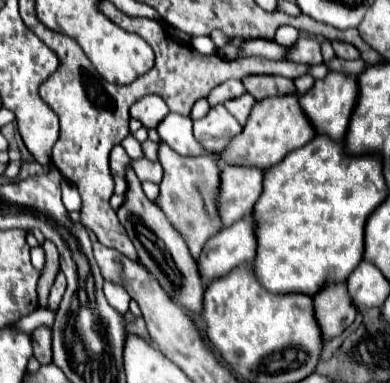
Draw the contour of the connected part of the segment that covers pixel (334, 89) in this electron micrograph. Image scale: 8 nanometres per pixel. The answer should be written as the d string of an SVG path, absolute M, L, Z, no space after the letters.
M331 71L327 73L325 79L317 81L309 93L301 95L299 97L299 103L303 107L303 111L307 113L307 117L311 119L315 131L321 135L329 135L333 139L345 139L345 133L347 133L347 127L349 127L349 121L351 121L351 113L357 105L357 75L353 73L337 73L337 71Z

